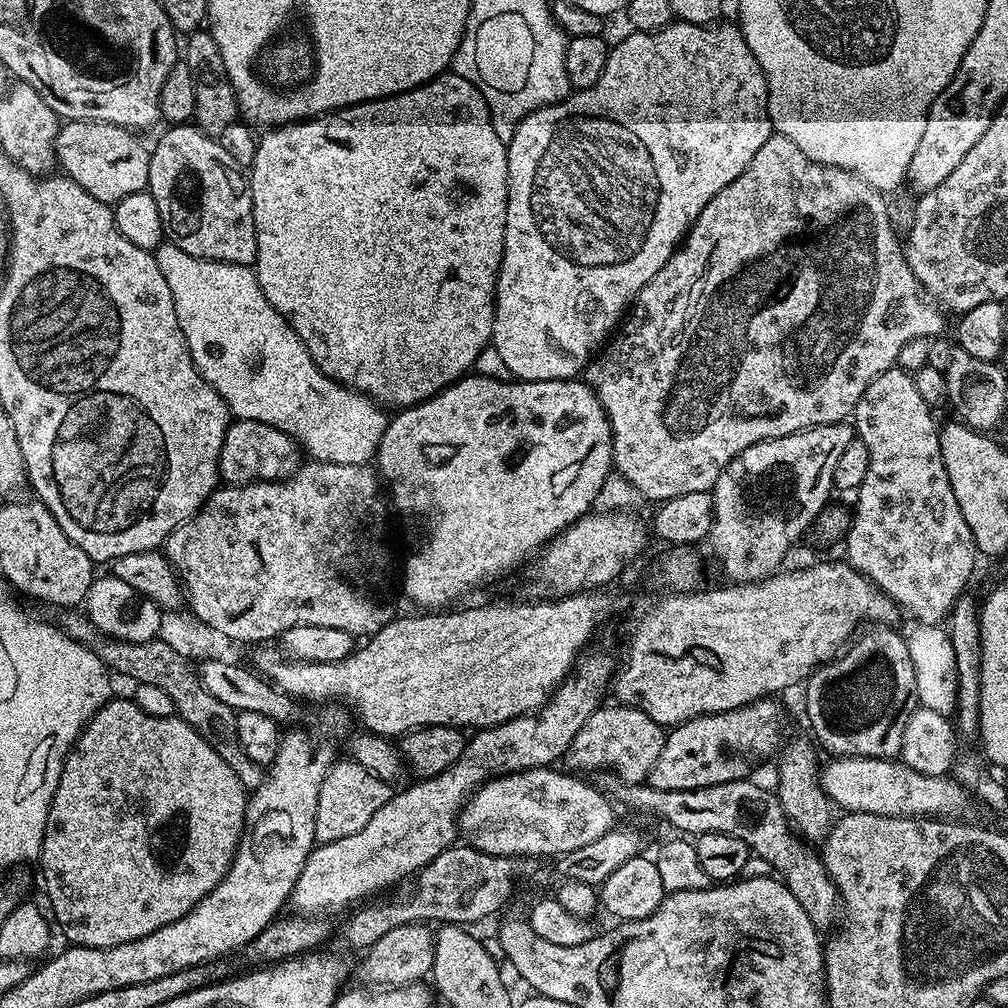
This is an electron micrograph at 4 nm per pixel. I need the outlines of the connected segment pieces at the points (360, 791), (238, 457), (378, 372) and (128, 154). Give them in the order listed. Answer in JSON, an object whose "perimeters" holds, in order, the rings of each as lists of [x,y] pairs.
{"perimeters":[[[[351,758],[343,759],[337,759],[329,767],[326,782],[322,782],[322,790],[318,790],[318,814],[314,818],[317,845],[338,842],[338,838],[358,834],[358,830],[362,830],[362,826],[366,826],[366,822],[370,822],[370,818],[374,818],[374,814],[378,814],[394,794],[393,789],[369,768]]],[[[233,419],[222,438],[220,478],[225,485],[255,484],[257,480],[284,480],[302,463],[302,449],[274,426],[253,420]]],[[[445,74],[436,77],[428,84],[412,88],[409,92],[400,92],[397,96],[386,96],[383,100],[367,100],[365,104],[352,104],[349,108],[342,108],[310,120],[301,120],[295,124],[281,124],[265,131],[263,135],[256,141],[256,153],[250,169],[252,213],[256,231],[254,271],[258,278],[258,286],[262,286],[262,294],[266,294],[270,306],[274,306],[274,310],[278,310],[278,314],[282,314],[288,321],[294,334],[298,334],[298,338],[306,346],[310,358],[314,358],[314,362],[331,380],[337,380],[339,384],[353,388],[356,392],[363,392],[365,396],[372,397],[381,406],[397,404],[395,407],[400,410],[411,408],[413,404],[420,404],[431,396],[436,396],[443,388],[448,388],[465,374],[471,373],[475,369],[478,354],[482,354],[482,350],[489,347],[492,339],[492,323],[496,313],[496,275],[500,273],[500,263],[504,257],[506,210],[508,209],[508,149],[505,141],[500,140],[494,130],[491,112],[477,85],[471,84],[466,78],[455,74]]],[[[70,120],[61,127],[56,136],[56,164],[61,168],[63,175],[68,179],[78,182],[86,194],[98,198],[98,202],[114,206],[126,194],[138,194],[145,191],[148,186],[150,174],[150,158],[152,153],[149,145],[144,145],[143,135],[137,134],[131,128],[114,126],[106,122],[94,122],[93,120]]]]}

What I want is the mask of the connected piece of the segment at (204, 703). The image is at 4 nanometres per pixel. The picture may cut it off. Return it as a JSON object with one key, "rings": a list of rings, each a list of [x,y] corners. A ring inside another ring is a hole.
{"rings":[[[68,610],[61,616],[64,617],[58,620],[58,624],[64,629],[64,633],[70,638],[74,638],[74,642],[78,642],[89,648],[94,654],[98,654],[100,661],[113,673],[121,672],[124,676],[133,676],[133,681],[153,684],[166,690],[166,694],[170,694],[170,698],[174,702],[176,715],[187,722],[206,743],[215,748],[216,753],[222,758],[222,762],[226,762],[226,766],[230,766],[230,770],[234,770],[234,774],[238,774],[238,782],[242,782],[244,789],[255,790],[262,786],[266,777],[265,769],[261,765],[255,764],[250,758],[250,754],[246,754],[242,750],[242,742],[238,742],[236,709],[218,702],[218,698],[214,698],[214,694],[210,694],[210,690],[206,690],[206,686],[202,686],[197,665],[192,660],[182,657],[159,638],[137,644],[111,640],[109,636],[101,634],[94,626],[94,622],[90,622],[90,618],[83,611]]]}

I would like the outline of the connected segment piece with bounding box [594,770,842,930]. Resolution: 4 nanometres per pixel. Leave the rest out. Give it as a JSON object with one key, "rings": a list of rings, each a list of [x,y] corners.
{"rings":[[[605,770],[595,773],[594,787],[617,805],[625,804],[628,808],[641,808],[644,812],[653,812],[654,815],[661,816],[670,827],[677,828],[677,833],[695,838],[707,832],[725,832],[734,834],[734,838],[742,838],[742,842],[746,842],[749,850],[770,864],[773,873],[778,874],[779,879],[784,881],[790,894],[798,898],[798,906],[806,910],[813,926],[818,930],[825,930],[824,928],[828,927],[831,929],[837,923],[836,911],[841,911],[842,901],[834,882],[824,868],[823,859],[808,849],[811,847],[792,827],[775,795],[754,781],[755,779],[745,778],[698,790],[667,792],[658,790],[646,782],[627,784],[617,772]]]}

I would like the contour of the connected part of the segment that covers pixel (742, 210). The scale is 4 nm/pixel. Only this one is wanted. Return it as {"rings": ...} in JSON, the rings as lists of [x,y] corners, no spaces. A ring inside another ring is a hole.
{"rings":[[[773,134],[762,145],[762,150],[750,158],[750,166],[746,166],[746,170],[742,170],[742,174],[738,174],[738,178],[734,178],[726,190],[714,194],[714,198],[706,202],[702,214],[698,214],[676,253],[636,295],[618,331],[601,347],[598,355],[582,373],[588,387],[595,392],[604,408],[604,413],[608,415],[612,427],[612,462],[615,471],[623,475],[644,500],[663,502],[699,491],[711,493],[722,470],[735,456],[742,454],[742,450],[763,440],[782,438],[786,434],[794,434],[819,424],[847,421],[855,413],[870,382],[896,364],[898,350],[902,350],[906,342],[919,336],[939,337],[945,331],[945,313],[926,299],[918,278],[914,278],[904,259],[901,243],[896,242],[892,220],[888,217],[888,204],[884,200],[887,200],[885,193],[874,190],[870,182],[841,168],[815,164],[806,158],[806,154],[802,154],[802,150],[798,150],[798,146],[794,146],[794,142],[790,142],[790,138]]]}

